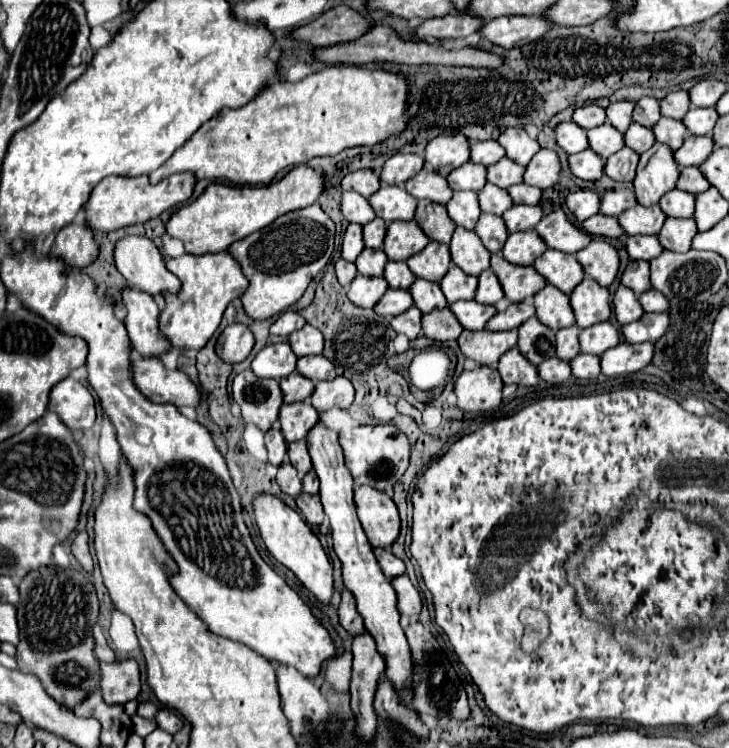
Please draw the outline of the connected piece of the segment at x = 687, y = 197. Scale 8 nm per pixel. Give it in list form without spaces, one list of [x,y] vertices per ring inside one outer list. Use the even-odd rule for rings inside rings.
[[[672,189],[660,199],[658,205],[666,213],[666,217],[686,219],[686,217],[692,217],[692,213],[694,213],[694,195]]]

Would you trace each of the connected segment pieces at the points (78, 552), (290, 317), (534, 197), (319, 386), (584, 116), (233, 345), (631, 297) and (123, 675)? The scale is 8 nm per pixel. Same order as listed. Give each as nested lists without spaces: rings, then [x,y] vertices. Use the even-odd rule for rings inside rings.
[[[80,531],[74,541],[72,541],[72,555],[78,559],[78,563],[82,565],[82,569],[90,575],[92,573],[92,555],[90,555],[90,545],[88,545],[88,535],[86,531]]]
[[[286,311],[282,313],[270,327],[270,333],[272,335],[278,335],[278,337],[288,337],[292,331],[304,327],[304,317],[300,313],[294,313],[294,311]]]
[[[518,183],[518,185],[512,185],[508,189],[508,195],[512,197],[514,205],[538,205],[538,201],[542,197],[542,191],[534,189],[532,185]]]
[[[336,377],[332,381],[318,381],[310,397],[310,403],[322,413],[332,407],[348,409],[354,401],[354,387],[346,377]]]
[[[590,103],[590,105],[584,105],[584,107],[578,107],[572,115],[572,121],[576,125],[580,125],[582,129],[592,129],[592,127],[598,127],[604,123],[604,109]]]
[[[228,325],[216,343],[216,353],[228,363],[244,361],[254,347],[254,335],[246,325]]]
[[[620,285],[616,289],[616,295],[612,299],[612,309],[614,309],[614,315],[616,315],[616,321],[620,325],[628,325],[632,321],[638,321],[644,311],[640,309],[640,303],[638,303],[638,297],[632,293],[632,289]]]
[[[134,659],[100,663],[102,695],[108,705],[124,705],[140,693],[140,671]]]

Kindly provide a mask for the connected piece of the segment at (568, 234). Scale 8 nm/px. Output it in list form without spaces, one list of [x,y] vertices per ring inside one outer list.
[[[552,211],[550,215],[542,217],[536,225],[536,233],[544,239],[548,249],[556,249],[562,253],[578,253],[592,241],[588,233],[568,221],[564,211]]]

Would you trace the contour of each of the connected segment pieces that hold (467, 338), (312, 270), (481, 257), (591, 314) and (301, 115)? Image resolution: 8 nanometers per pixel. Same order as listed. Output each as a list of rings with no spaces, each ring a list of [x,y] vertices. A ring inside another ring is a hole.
[[[462,331],[462,335],[458,337],[458,345],[464,357],[474,359],[478,365],[496,367],[498,359],[516,345],[516,337],[516,331]]]
[[[318,203],[290,211],[268,227],[232,243],[228,253],[238,261],[248,279],[248,289],[240,297],[242,309],[250,319],[268,319],[294,305],[310,281],[326,267],[334,251],[334,223]]]
[[[456,227],[450,241],[450,255],[454,265],[460,267],[466,275],[480,275],[490,267],[490,253],[484,249],[474,231]]]
[[[584,277],[582,283],[576,285],[576,289],[570,295],[570,305],[574,309],[576,323],[580,329],[608,321],[612,315],[608,289],[598,285],[590,277]]]
[[[328,65],[298,83],[276,81],[240,109],[222,109],[216,117],[212,117],[212,121],[204,123],[192,135],[192,139],[184,143],[184,147],[180,147],[160,169],[152,171],[148,177],[152,183],[158,183],[174,173],[190,171],[198,181],[228,179],[236,185],[266,185],[276,177],[278,171],[286,167],[302,165],[322,155],[338,155],[348,147],[376,145],[384,141],[384,137],[396,135],[406,125],[406,109],[406,85],[400,75],[356,65]]]

